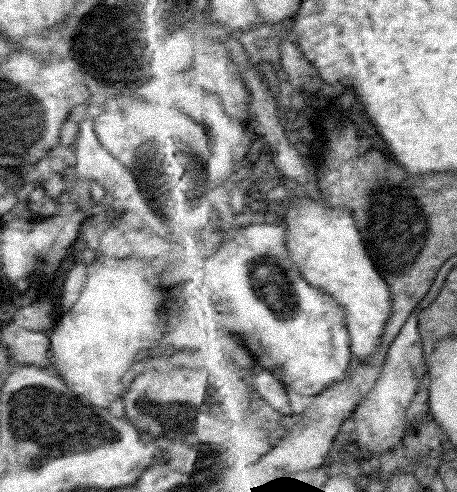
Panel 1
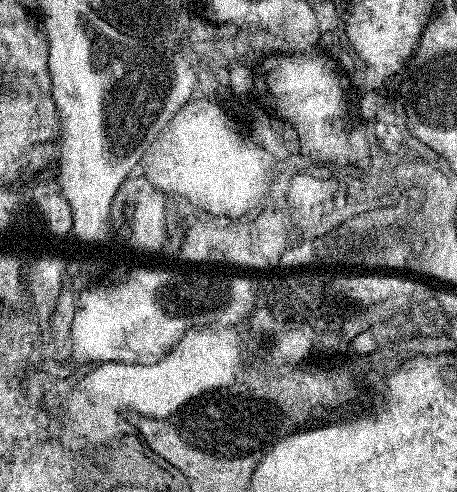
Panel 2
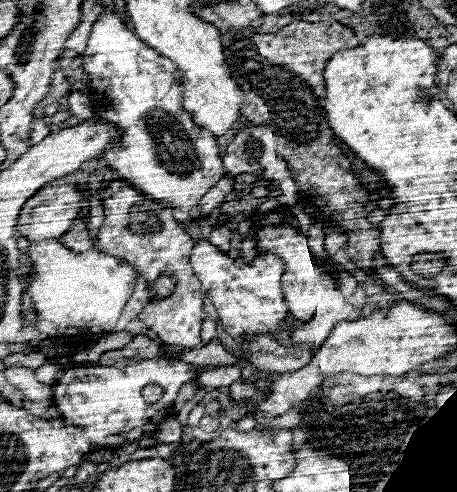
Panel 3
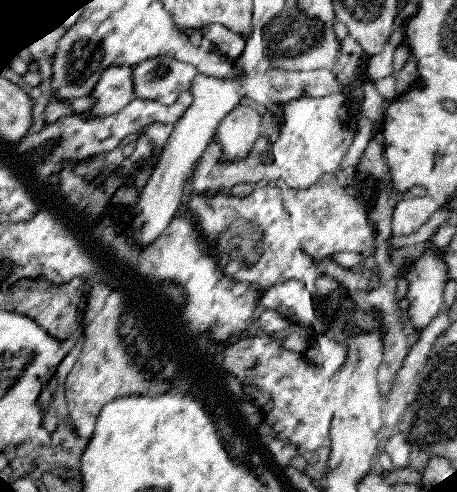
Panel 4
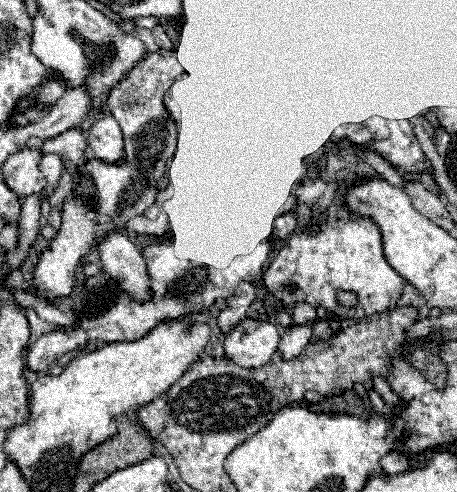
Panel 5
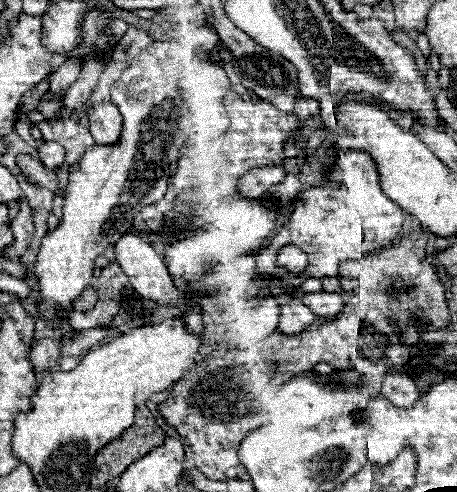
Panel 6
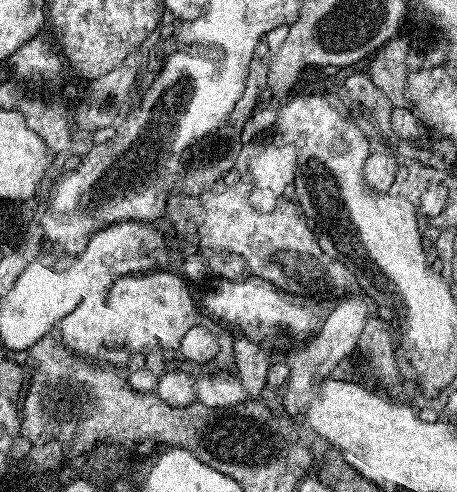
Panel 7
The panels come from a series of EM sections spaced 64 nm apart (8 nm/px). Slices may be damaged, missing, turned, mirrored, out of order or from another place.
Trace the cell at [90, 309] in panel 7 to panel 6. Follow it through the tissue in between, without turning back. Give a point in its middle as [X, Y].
[332, 225]

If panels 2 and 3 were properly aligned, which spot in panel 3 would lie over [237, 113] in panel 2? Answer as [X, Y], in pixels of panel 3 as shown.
[69, 343]

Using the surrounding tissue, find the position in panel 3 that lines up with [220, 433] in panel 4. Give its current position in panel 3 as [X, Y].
[369, 163]

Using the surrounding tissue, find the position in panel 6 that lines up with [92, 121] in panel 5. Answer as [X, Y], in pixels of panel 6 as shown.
[97, 113]

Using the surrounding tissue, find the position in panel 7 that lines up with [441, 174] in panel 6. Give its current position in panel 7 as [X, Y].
[18, 289]

